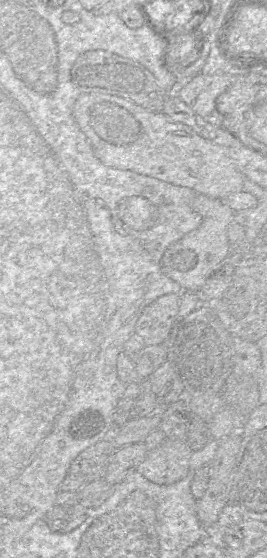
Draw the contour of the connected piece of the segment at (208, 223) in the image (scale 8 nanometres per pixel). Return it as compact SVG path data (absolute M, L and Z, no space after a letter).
M202 194L196 195L192 202L192 209L201 215L201 224L170 245L160 261L162 272L176 281L185 292L198 291L211 276L214 269L231 252L227 229L235 216L235 212L223 199L215 199Z

